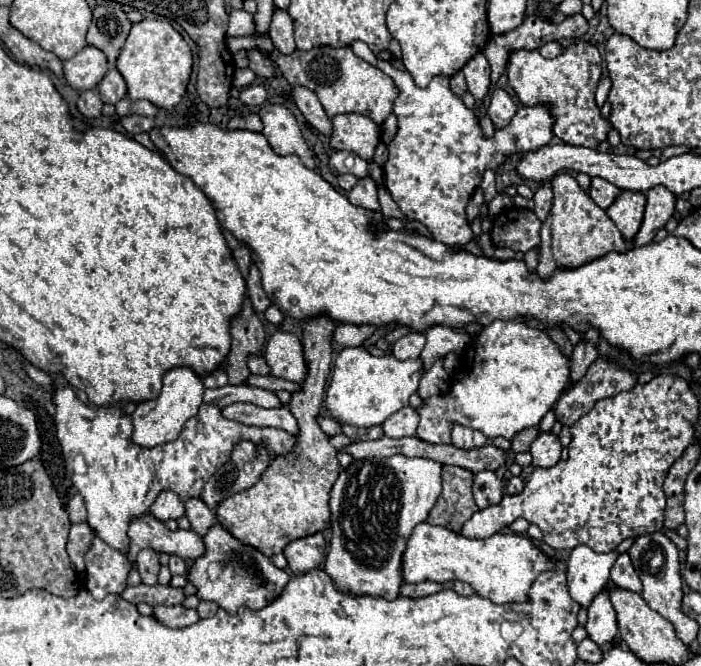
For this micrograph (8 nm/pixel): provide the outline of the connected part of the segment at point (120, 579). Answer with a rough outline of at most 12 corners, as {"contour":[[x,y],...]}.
{"contour":[[94,537],[86,589],[96,599],[126,589],[128,559]]}

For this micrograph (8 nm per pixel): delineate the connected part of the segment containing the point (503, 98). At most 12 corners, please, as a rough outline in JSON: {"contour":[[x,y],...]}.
{"contour":[[504,89],[492,91],[488,115],[494,127],[506,127],[516,103]]}

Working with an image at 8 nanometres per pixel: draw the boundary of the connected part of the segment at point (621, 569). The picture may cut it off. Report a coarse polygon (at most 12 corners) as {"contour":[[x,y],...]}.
{"contour":[[628,553],[610,571],[610,583],[632,593],[642,591]]}

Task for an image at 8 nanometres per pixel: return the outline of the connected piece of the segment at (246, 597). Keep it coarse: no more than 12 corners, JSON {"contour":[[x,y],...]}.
{"contour":[[226,529],[204,537],[188,579],[230,615],[264,609],[290,581]]}

